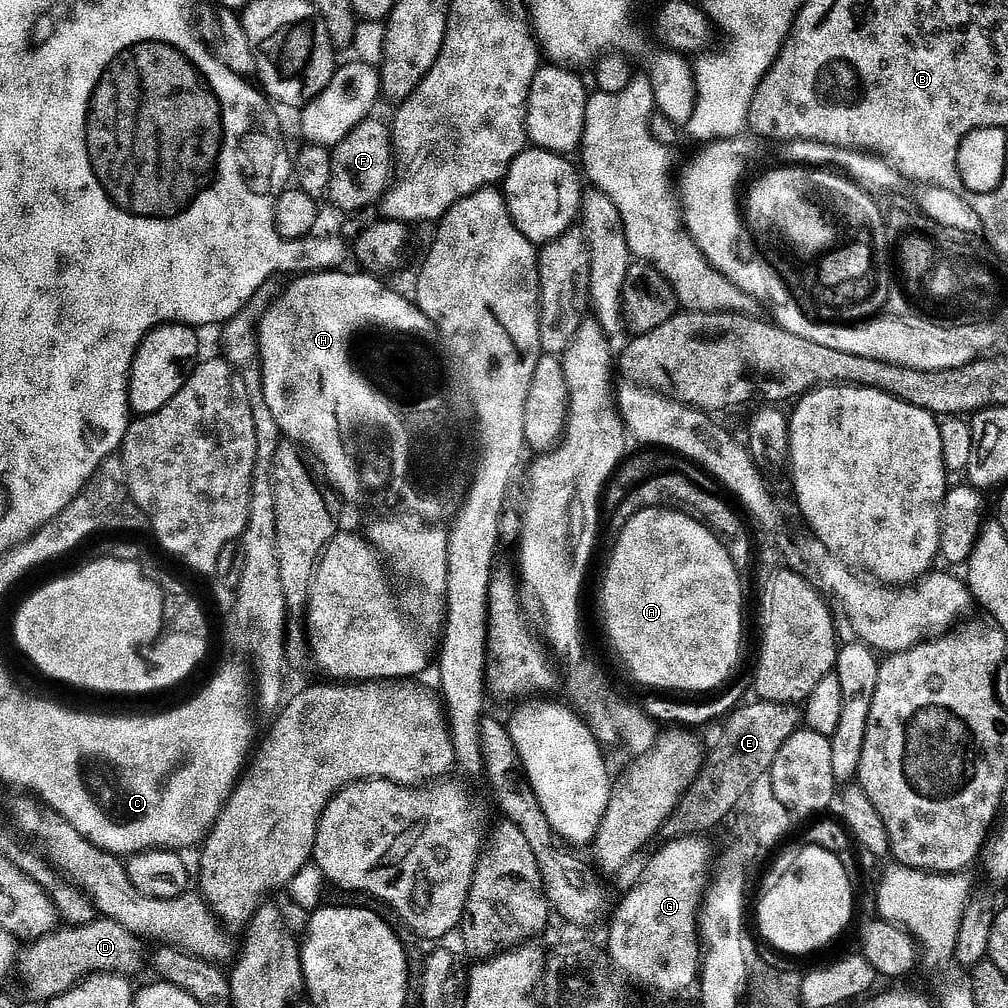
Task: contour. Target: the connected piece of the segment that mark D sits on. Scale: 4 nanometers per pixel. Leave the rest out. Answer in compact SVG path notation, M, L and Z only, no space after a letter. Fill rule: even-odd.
M97 918L88 924L64 926L49 936L33 939L29 944L32 945L25 952L23 949L18 963L20 980L32 1000L50 1002L87 977L97 974L133 974L140 968L141 941L121 924L107 918Z

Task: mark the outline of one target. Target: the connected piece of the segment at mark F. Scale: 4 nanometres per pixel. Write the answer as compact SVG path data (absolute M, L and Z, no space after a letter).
M376 119L363 120L340 144L331 149L332 169L330 170L330 182L326 192L329 198L331 196L333 206L341 208L344 212L356 212L366 204L372 203L373 205L387 191L394 164L392 133L387 123L383 124L382 121Z

